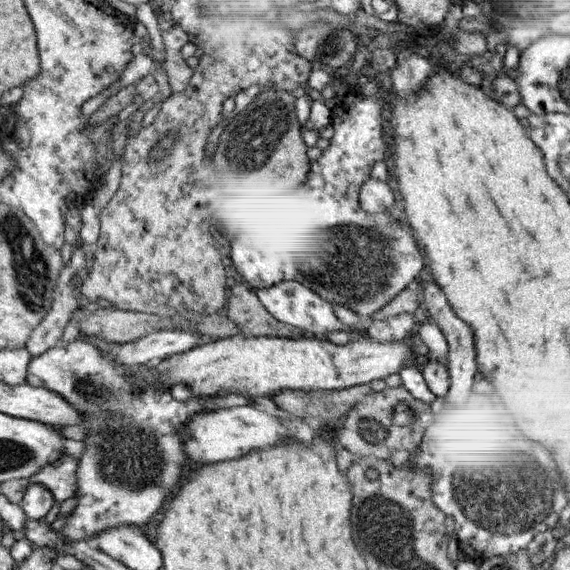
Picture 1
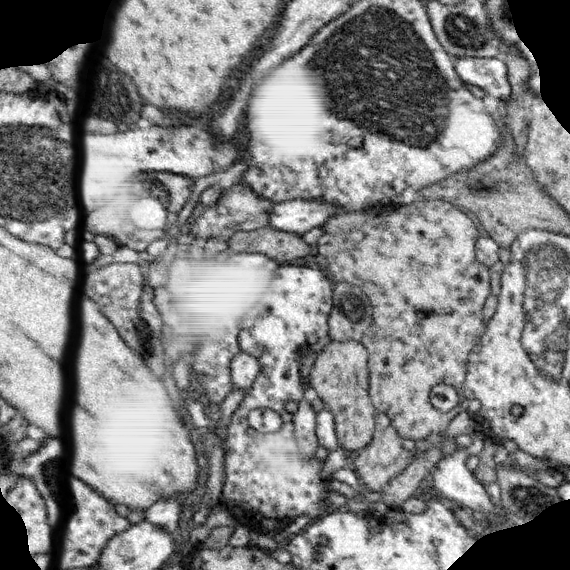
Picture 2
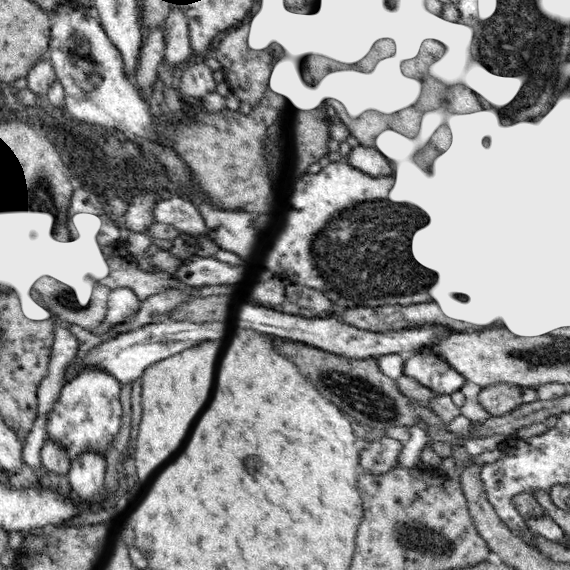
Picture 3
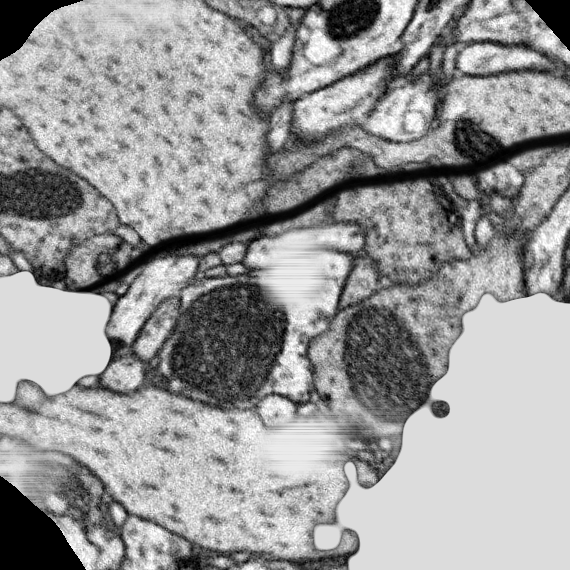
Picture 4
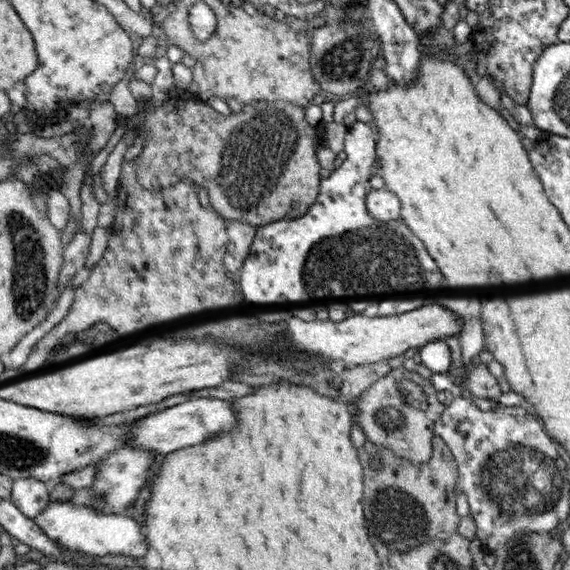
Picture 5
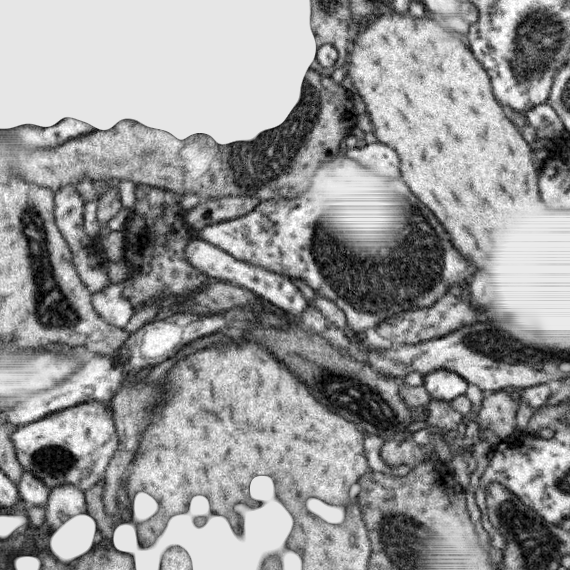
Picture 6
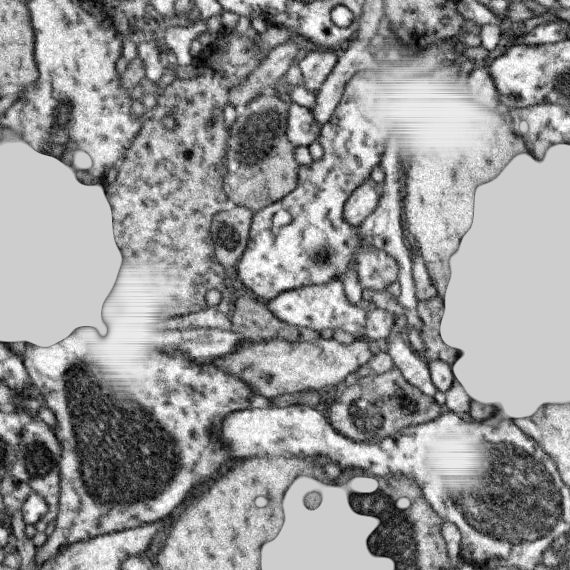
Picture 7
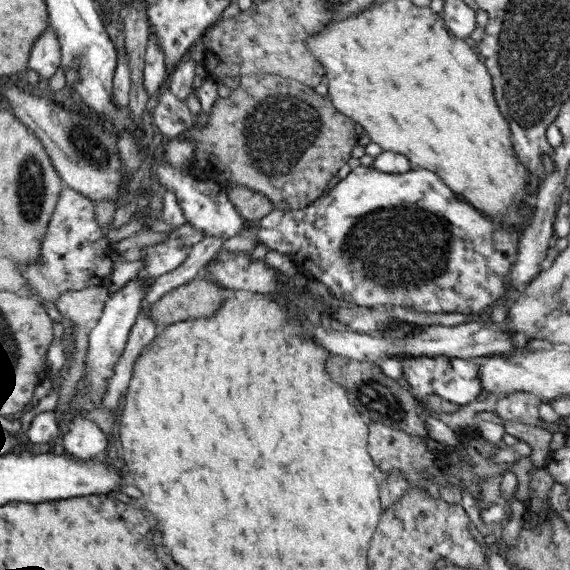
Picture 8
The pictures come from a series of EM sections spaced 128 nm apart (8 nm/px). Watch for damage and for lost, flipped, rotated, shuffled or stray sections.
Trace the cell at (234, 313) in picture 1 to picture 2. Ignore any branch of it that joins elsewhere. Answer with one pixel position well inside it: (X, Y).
(283, 247)

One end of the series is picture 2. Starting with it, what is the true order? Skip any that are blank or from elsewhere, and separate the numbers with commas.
2, 7, 1, 5, 4, 6, 3, 8

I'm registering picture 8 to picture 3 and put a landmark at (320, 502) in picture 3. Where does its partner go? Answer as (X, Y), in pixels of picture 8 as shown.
(343, 516)

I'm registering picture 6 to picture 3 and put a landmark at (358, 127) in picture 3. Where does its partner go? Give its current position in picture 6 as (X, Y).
(381, 125)

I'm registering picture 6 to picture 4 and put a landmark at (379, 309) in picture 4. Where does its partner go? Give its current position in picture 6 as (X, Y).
(230, 183)

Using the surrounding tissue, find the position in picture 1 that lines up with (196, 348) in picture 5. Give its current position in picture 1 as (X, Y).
(197, 361)

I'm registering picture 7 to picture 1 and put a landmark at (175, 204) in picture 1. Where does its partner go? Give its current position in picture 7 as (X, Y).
(179, 211)

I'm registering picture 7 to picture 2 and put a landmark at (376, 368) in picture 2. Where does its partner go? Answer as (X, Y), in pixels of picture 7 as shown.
(222, 171)

